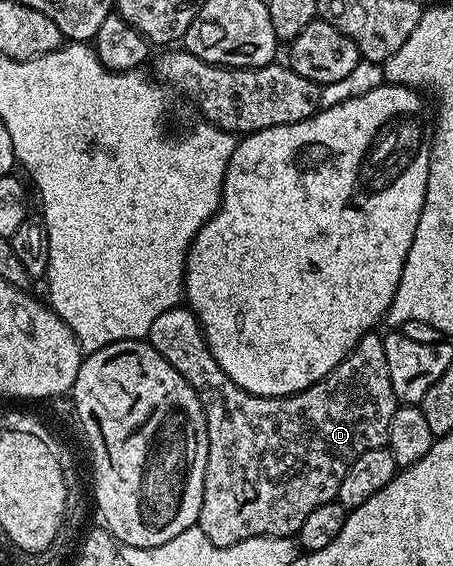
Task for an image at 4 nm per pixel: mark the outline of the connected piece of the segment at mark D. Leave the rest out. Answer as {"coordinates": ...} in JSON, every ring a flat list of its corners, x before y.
{"coordinates":[[178,305,167,309,167,313,159,313,159,317,155,317,155,321,151,321,147,342,176,369,183,377,183,381,187,381,187,385,191,385,191,389,195,389,195,393,203,405,207,437,209,438,209,456,207,457,205,484,203,485,203,505,197,518,197,526,203,529,203,533,217,547,235,545,239,541,247,541,251,537,259,537,260,535,296,536,303,521,307,521,307,516,313,510,319,509,319,505,327,505,336,500,339,485,343,481,343,477,347,477,347,469,351,469,351,465,355,465,355,457,367,453,367,449,379,449,388,444,391,417,397,412,399,404,391,389,391,373,387,369,387,349,385,348,385,340,380,334,378,336,377,333,364,335,351,349,351,353,347,353,347,357,343,361,339,361,339,365,335,365,335,369,331,369,331,373,327,373,327,377,323,377,315,385,311,385,294,395,271,397,270,399,262,395,247,393,239,385,235,385,235,381,231,381,231,377,227,377,227,373,223,373,223,369,219,369,219,361,215,361,215,357,207,345,201,323,197,320,197,314,190,311,188,306]]}

